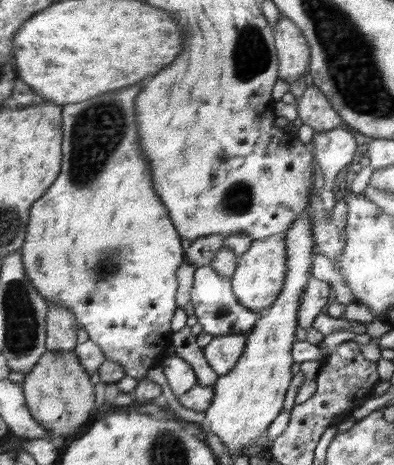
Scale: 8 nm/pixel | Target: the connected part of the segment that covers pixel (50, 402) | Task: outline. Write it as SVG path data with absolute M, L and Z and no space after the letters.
M75 348L69 352L47 349L39 365L26 376L24 386L35 419L50 428L48 438L74 434L90 418L94 408L94 384L88 378L88 371L78 364Z

